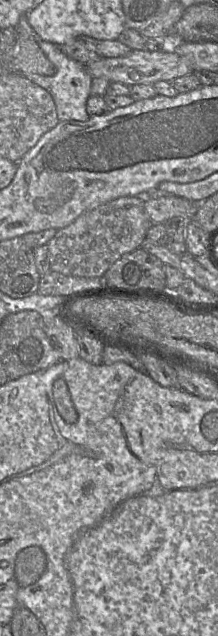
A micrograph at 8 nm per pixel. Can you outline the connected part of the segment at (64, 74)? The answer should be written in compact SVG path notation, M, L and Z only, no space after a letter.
M38 38L38 44L48 60L55 66L56 73L53 76L41 76L37 74L26 74L24 76L51 94L55 102L59 121L86 121L90 117L86 110L86 102L91 95L92 82L92 76L88 72L87 67L69 58L55 44L43 41L40 38Z

